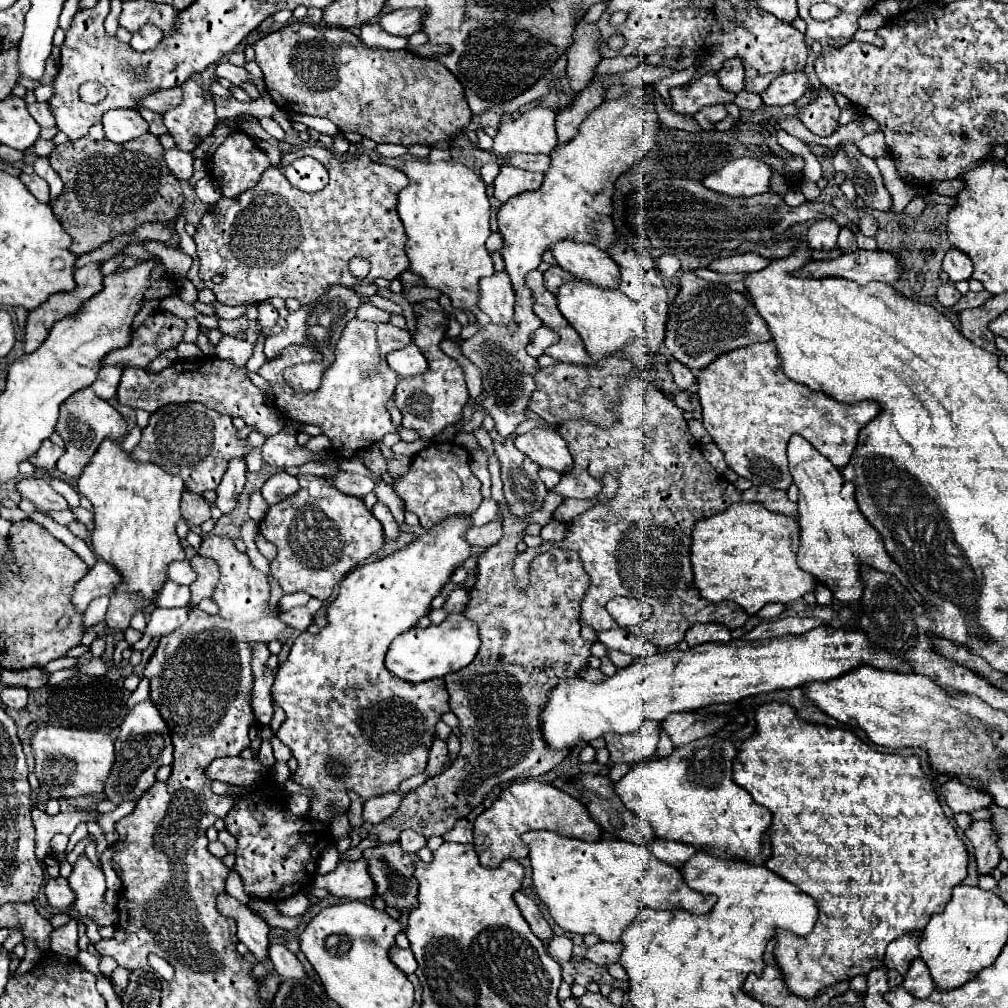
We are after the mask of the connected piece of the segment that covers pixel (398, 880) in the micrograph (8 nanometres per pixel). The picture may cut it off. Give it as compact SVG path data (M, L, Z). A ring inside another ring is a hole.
M399 843L369 847L363 851L363 857L369 861L369 873L377 885L377 895L399 911L411 911L411 907L417 905L417 879L413 877L413 869L419 859L405 853Z

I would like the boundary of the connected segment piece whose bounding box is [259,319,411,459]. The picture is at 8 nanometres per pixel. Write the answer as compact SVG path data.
M353 319L351 323L347 323L347 327L341 333L339 343L335 345L335 363L333 367L323 375L323 383L319 387L319 391L293 391L285 379L283 379L283 369L289 365L297 365L297 363L311 363L311 361L321 361L321 353L313 347L293 344L291 347L285 347L281 351L281 355L273 357L271 361L267 361L261 369L259 375L263 379L267 379L275 391L275 409L281 411L283 417L303 423L303 425L317 425L321 429L321 433L325 437L329 437L331 441L331 449L329 453L341 459L351 459L353 455L357 455L359 451L369 449L373 443L381 441L387 433L395 433L397 427L391 421L389 411L385 409L385 403L393 397L393 391L397 387L399 375L395 371L391 371L391 367L387 365L387 355L395 349L403 349L411 343L411 335L405 329L393 327L391 323L369 323L369 321L359 321Z

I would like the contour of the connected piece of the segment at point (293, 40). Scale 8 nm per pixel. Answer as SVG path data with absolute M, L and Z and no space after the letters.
M291 23L253 43L253 49L257 55L255 61L263 71L267 93L279 109L285 113L315 113L317 117L333 121L341 131L361 133L375 143L397 143L405 147L415 143L433 145L465 129L473 115L461 83L437 59L423 59L407 49L379 51L379 47L363 47L359 37L349 29Z

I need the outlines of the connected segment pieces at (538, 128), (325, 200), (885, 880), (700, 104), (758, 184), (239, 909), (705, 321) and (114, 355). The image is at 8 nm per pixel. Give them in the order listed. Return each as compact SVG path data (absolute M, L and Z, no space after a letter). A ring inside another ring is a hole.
M535 107L515 121L501 123L495 143L483 131L477 131L477 149L493 151L495 157L513 153L551 153L555 143L555 111L547 107Z
M319 145L285 153L281 163L289 165L295 159L307 155L321 161L331 177L331 181L319 193L305 193L293 187L279 167L271 167L263 173L261 181L253 189L233 199L221 197L217 205L203 215L193 241L201 261L199 277L215 293L217 301L225 305L239 305L245 301L265 301L267 297L293 297L301 305L307 305L321 297L331 285L365 285L379 277L393 281L399 279L399 275L409 267L409 259L403 249L405 229L397 215L397 195L403 187L407 187L407 175L399 169L373 161L367 153L341 159L331 149ZM353 257L363 257L373 265L373 273L367 279L357 279L349 273L349 261ZM215 275L223 275L223 281L215 283Z
M771 701L761 705L755 711L755 723L757 723L757 731L739 745L737 755L733 759L733 781L739 787L743 787L745 791L749 791L751 797L759 805L767 807L773 813L771 835L769 835L771 837L771 845L773 845L773 857L767 859L765 867L769 871L777 873L779 877L791 881L793 885L797 885L799 889L803 889L807 895L811 895L817 901L819 919L817 919L817 923L815 923L815 927L813 927L813 931L809 935L799 937L795 933L789 933L789 931L775 931L775 939L777 939L775 959L777 959L777 965L785 973L787 987L795 995L811 999L823 987L839 983L839 981L845 981L845 979L853 979L855 975L867 975L871 969L881 967L885 949L893 939L897 939L897 937L901 937L905 933L915 933L915 931L925 929L927 919L931 919L933 913L943 911L943 907L951 899L953 887L963 883L963 879L967 877L969 855L967 855L965 843L957 837L953 825L945 817L932 782L923 774L918 756L901 757L901 755L897 754L879 753L879 751L871 749L867 743L863 743L853 731L807 723L807 721L797 717L797 711L791 705L779 703L779 701Z
M705 75L697 81L689 81L685 87L669 89L671 105L675 113L681 115L695 115L707 105L727 105L735 99L733 93L727 93L721 85L717 75Z
M735 159L707 175L703 185L727 197L753 197L769 191L771 167L759 159Z
M229 893L217 895L217 909L221 915L233 919L237 923L237 937L241 943L249 947L249 951L257 957L257 961L265 961L269 947L269 927L267 923L255 915L247 905L231 897Z
M691 271L679 277L679 297L675 297L671 311L679 313L679 317L667 319L665 347L675 361L683 363L691 371L701 371L703 367L711 365L717 359L717 355L725 355L727 351L771 339L767 323L763 323L761 315L755 311L755 305L751 303L751 299L747 299L747 295L731 291L727 283L711 283L699 279ZM691 307L697 311L689 311ZM683 313L697 313L697 315L683 317Z
M155 311L139 329L135 329L131 345L111 351L103 359L103 365L123 363L127 367L147 367L159 353L181 343L185 327L185 319L179 319L169 311Z

